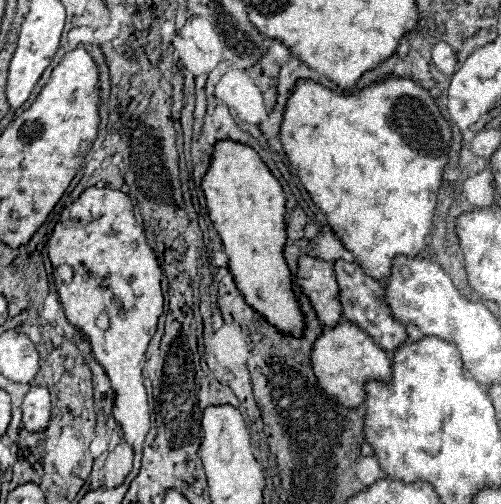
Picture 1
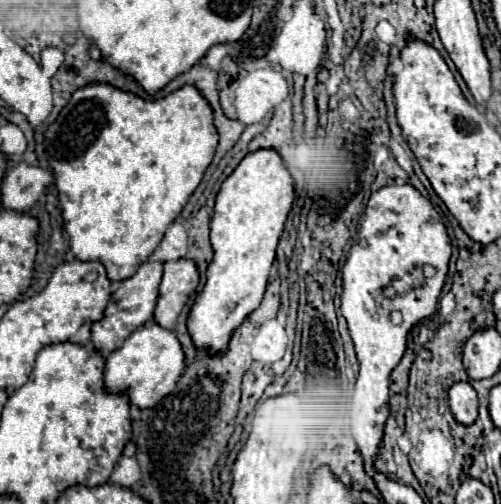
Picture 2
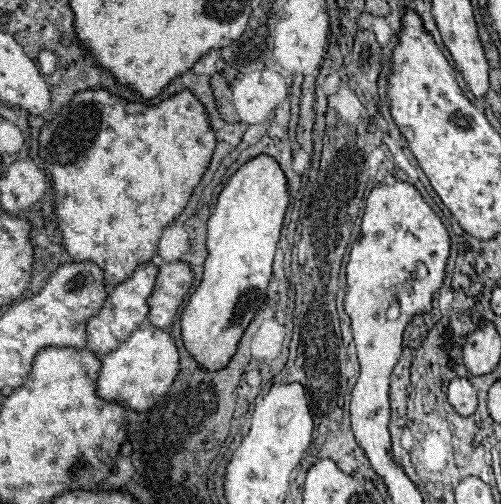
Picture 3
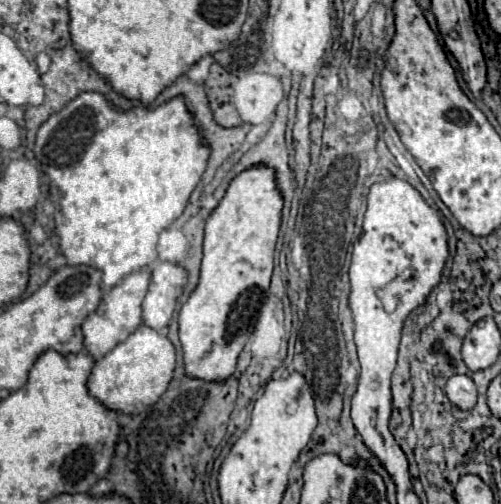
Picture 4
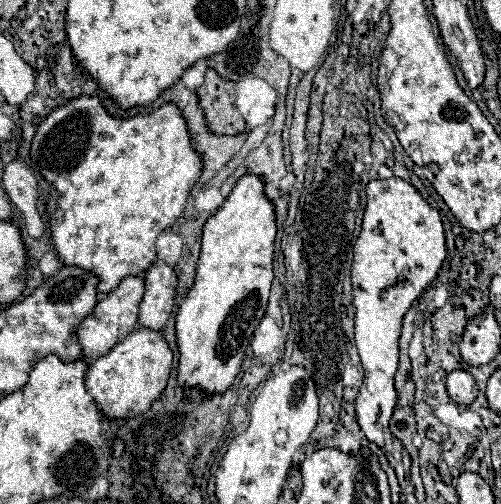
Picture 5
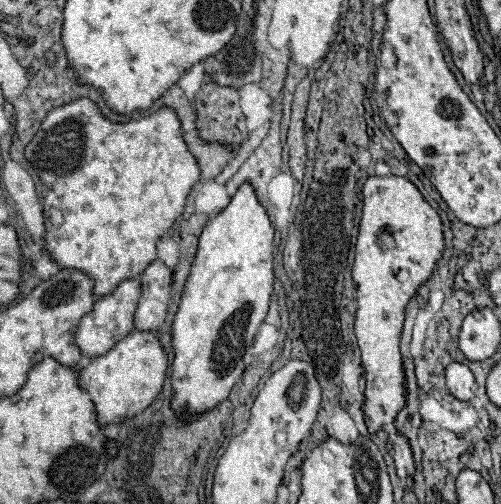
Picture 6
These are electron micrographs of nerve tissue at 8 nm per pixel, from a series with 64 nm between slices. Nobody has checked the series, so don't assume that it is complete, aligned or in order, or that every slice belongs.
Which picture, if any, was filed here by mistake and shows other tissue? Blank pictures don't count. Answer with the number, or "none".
none

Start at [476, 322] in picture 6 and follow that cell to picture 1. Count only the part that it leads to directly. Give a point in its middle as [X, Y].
[15, 358]

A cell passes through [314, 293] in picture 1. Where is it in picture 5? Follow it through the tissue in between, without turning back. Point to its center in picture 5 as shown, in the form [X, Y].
[161, 279]

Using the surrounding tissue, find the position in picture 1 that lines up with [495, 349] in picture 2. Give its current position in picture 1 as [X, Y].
[5, 349]

